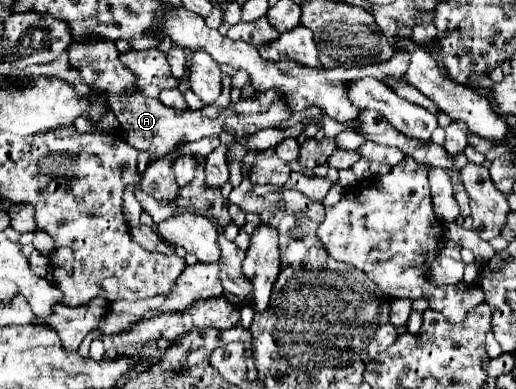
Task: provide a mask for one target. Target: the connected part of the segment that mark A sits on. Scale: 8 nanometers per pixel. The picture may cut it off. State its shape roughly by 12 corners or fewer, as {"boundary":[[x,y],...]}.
{"boundary":[[114,41],[68,55],[106,95],[120,135],[150,159],[180,139],[246,137],[290,117],[258,93],[202,111],[164,107],[136,85]]}

